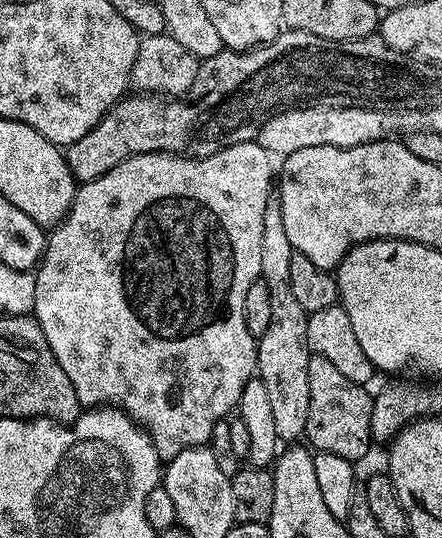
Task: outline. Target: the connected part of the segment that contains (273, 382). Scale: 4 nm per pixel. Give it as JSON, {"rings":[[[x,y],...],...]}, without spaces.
{"rings":[[[272,196],[267,199],[265,229],[261,232],[260,274],[261,281],[269,291],[272,319],[257,340],[256,371],[268,391],[277,436],[287,444],[298,441],[306,433],[309,412],[308,360],[311,353],[308,348],[308,312],[294,298],[293,288],[290,287],[289,263],[295,254],[289,244],[289,236],[285,233],[285,220],[281,216],[279,199]]]}

